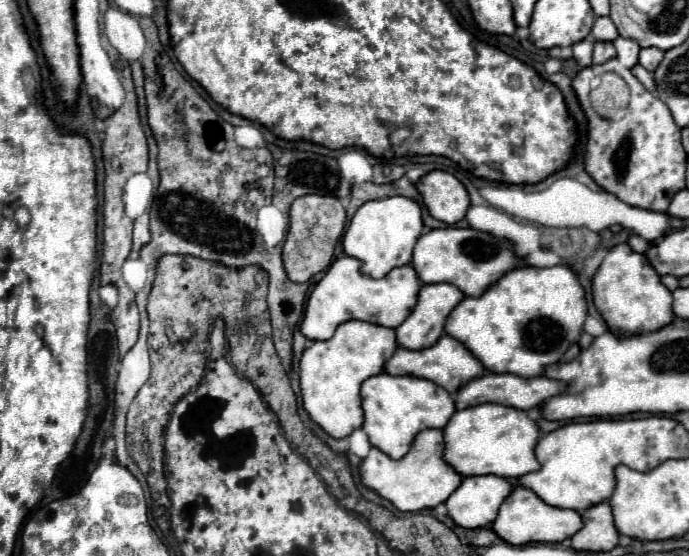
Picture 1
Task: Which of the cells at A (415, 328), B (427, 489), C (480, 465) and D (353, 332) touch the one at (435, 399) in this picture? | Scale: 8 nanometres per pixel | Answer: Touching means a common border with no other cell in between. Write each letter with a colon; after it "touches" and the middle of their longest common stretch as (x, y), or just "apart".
A: apart
B: touches (410, 445)
C: touches (450, 419)
D: touches (361, 396)

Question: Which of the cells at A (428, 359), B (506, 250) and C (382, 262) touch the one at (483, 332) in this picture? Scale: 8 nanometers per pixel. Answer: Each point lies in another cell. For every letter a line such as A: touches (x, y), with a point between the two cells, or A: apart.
A: touches (468, 350)
B: touches (493, 284)
C: apart

